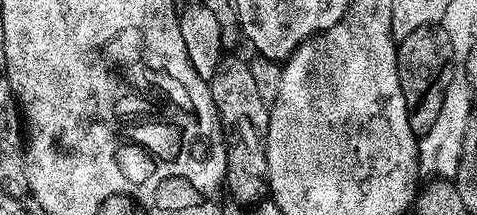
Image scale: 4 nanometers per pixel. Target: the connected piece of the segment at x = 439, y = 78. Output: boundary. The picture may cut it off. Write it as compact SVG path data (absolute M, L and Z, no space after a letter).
M441 24L416 27L408 36L399 40L398 74L400 91L404 93L404 103L408 107L408 123L416 135L427 133L440 113L444 95L448 88L446 76L450 73L450 63L455 60L452 45Z

